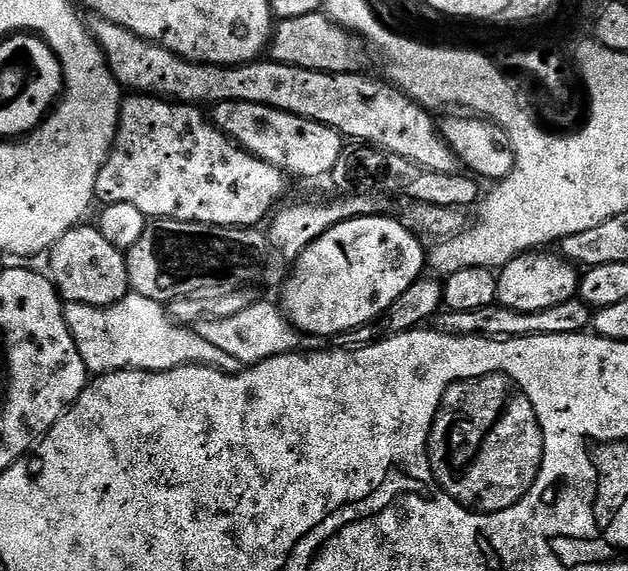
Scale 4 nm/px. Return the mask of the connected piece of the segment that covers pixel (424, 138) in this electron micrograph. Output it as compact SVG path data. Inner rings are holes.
M98 18L96 22L91 27L93 37L109 63L109 72L124 90L126 87L126 92L190 105L255 101L255 105L267 105L319 121L335 128L346 140L382 147L428 171L455 175L462 170L457 154L445 143L438 124L429 116L432 114L388 81L368 79L365 73L332 75L272 61L247 63L244 67L189 63L160 43L149 43L111 21Z

